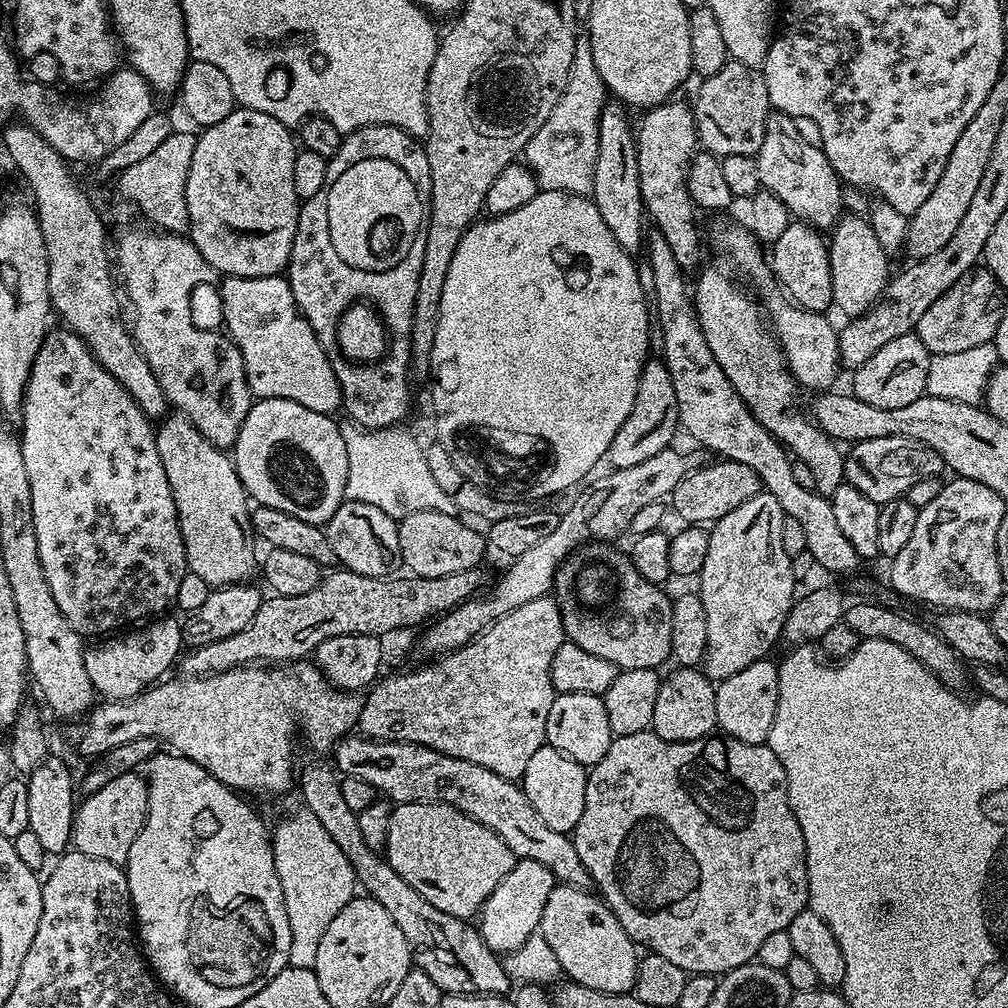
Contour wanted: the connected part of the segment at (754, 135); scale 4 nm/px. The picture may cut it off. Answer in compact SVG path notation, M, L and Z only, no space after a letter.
M729 62L718 70L718 74L703 77L699 83L694 103L699 147L721 158L734 154L755 157L762 146L770 111L763 75L745 64Z

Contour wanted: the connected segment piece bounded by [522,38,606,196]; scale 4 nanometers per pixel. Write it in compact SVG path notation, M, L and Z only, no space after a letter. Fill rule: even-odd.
M587 38L576 41L574 62L558 106L538 126L522 153L523 163L536 176L536 183L545 192L571 192L573 196L588 196L592 191L594 166L598 158L598 126L606 103L606 89L594 66L594 54Z

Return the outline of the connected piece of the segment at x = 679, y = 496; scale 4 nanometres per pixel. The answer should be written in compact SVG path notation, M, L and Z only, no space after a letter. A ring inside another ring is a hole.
M723 458L717 459L715 462L717 464L708 462L693 472L688 472L686 478L682 478L682 482L678 482L678 486L672 492L670 503L672 503L673 510L684 519L685 525L700 526L705 523L703 520L718 521L726 514L730 514L730 510L734 510L734 506L742 506L742 502L750 502L750 498L754 498L762 490L760 478L758 474L754 474L754 470L750 470L750 466L742 466L742 462Z

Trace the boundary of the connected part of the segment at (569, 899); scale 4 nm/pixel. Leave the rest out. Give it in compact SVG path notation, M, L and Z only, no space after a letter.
M569 884L553 887L550 898L546 898L546 910L542 910L539 935L546 938L550 950L554 950L554 958L558 958L561 973L571 983L581 984L590 990L598 990L606 994L631 993L636 987L637 945L626 934L626 930L620 925L612 909L599 895L591 896L592 894L591 891L582 888L572 888Z

